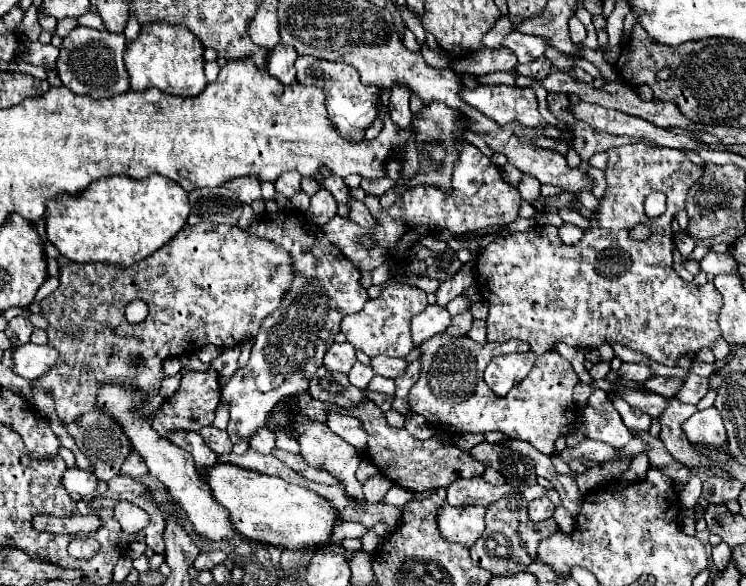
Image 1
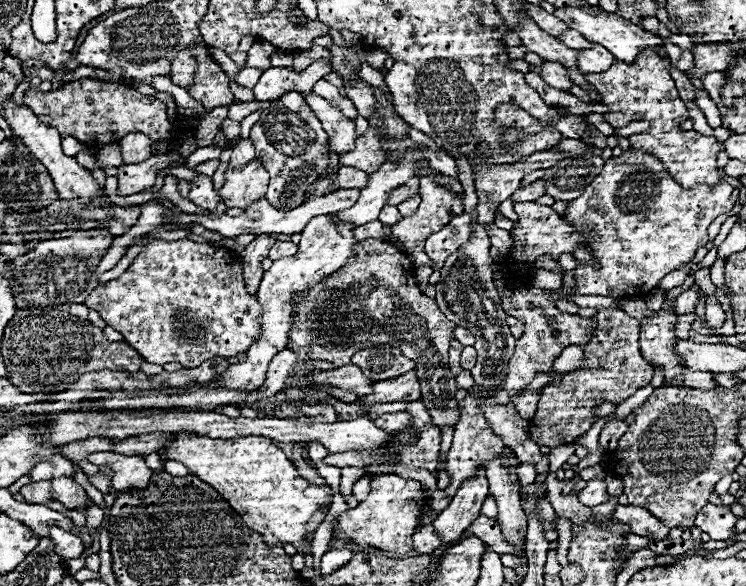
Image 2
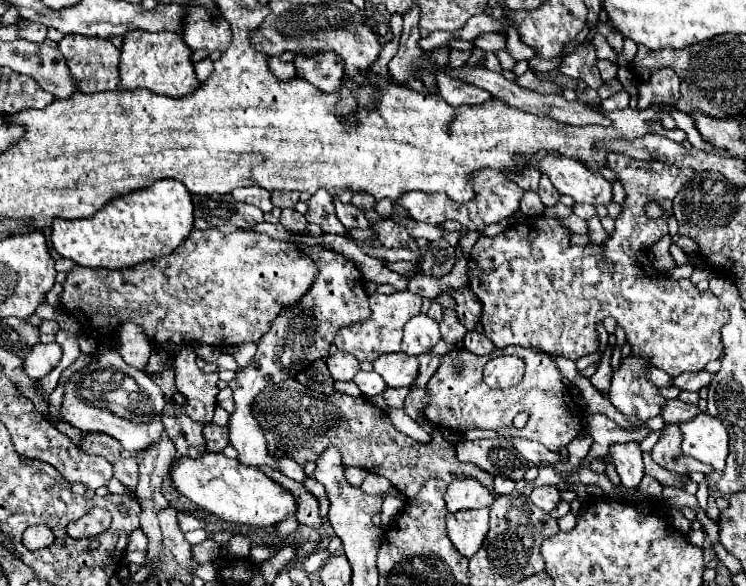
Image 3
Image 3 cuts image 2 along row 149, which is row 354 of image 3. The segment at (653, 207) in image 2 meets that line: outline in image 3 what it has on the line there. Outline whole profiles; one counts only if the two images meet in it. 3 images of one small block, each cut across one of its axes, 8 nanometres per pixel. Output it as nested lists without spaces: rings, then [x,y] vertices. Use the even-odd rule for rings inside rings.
[[[630,354],[628,358],[624,358],[620,362],[620,368],[614,370],[612,376],[612,386],[610,386],[610,402],[616,406],[618,412],[638,418],[638,424],[644,424],[648,418],[658,416],[660,414],[660,402],[664,402],[664,398],[658,394],[658,388],[652,386],[646,378],[646,366],[650,366],[648,362],[644,362],[644,358],[636,358],[634,354]]]

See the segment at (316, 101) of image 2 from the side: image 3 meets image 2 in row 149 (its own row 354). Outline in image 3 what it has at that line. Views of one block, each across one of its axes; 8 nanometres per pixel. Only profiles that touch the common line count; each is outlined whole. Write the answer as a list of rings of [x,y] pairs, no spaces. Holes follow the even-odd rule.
[[[336,350],[334,354],[330,354],[326,364],[334,380],[352,380],[360,370],[360,362],[356,362],[356,358],[352,358],[352,354],[344,350]]]

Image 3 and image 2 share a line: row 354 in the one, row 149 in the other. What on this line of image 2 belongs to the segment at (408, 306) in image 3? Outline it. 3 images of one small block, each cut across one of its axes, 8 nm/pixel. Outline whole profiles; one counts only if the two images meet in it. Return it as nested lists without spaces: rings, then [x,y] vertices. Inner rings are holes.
[[[370,126],[364,136],[356,138],[356,146],[352,152],[346,152],[340,156],[340,164],[354,166],[368,174],[376,172],[376,168],[380,168],[384,162],[386,158],[384,158],[384,152],[380,150],[380,136],[374,126]]]

